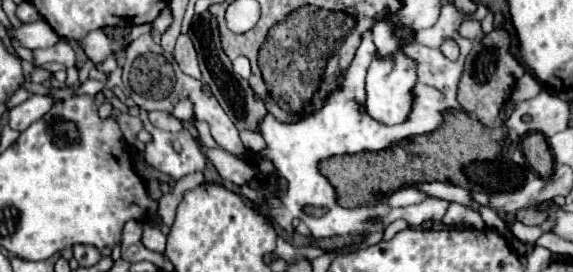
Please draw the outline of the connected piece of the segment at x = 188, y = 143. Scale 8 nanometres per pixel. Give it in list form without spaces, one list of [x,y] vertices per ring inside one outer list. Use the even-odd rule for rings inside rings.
[[[140,110],[140,118],[144,122],[144,128],[152,134],[152,142],[146,144],[146,150],[144,150],[144,158],[150,166],[154,166],[164,174],[170,174],[176,180],[196,170],[202,170],[202,166],[206,166],[206,160],[200,154],[198,144],[194,142],[188,130],[182,130],[176,134],[164,132],[152,126],[146,110]]]

